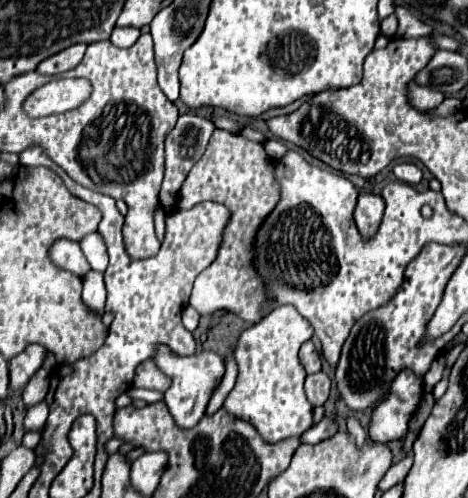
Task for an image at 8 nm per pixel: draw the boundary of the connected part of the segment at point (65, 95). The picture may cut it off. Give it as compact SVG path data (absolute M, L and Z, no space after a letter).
M56 79L39 87L26 99L26 113L30 117L44 117L64 113L82 105L90 95L90 83L82 79Z

